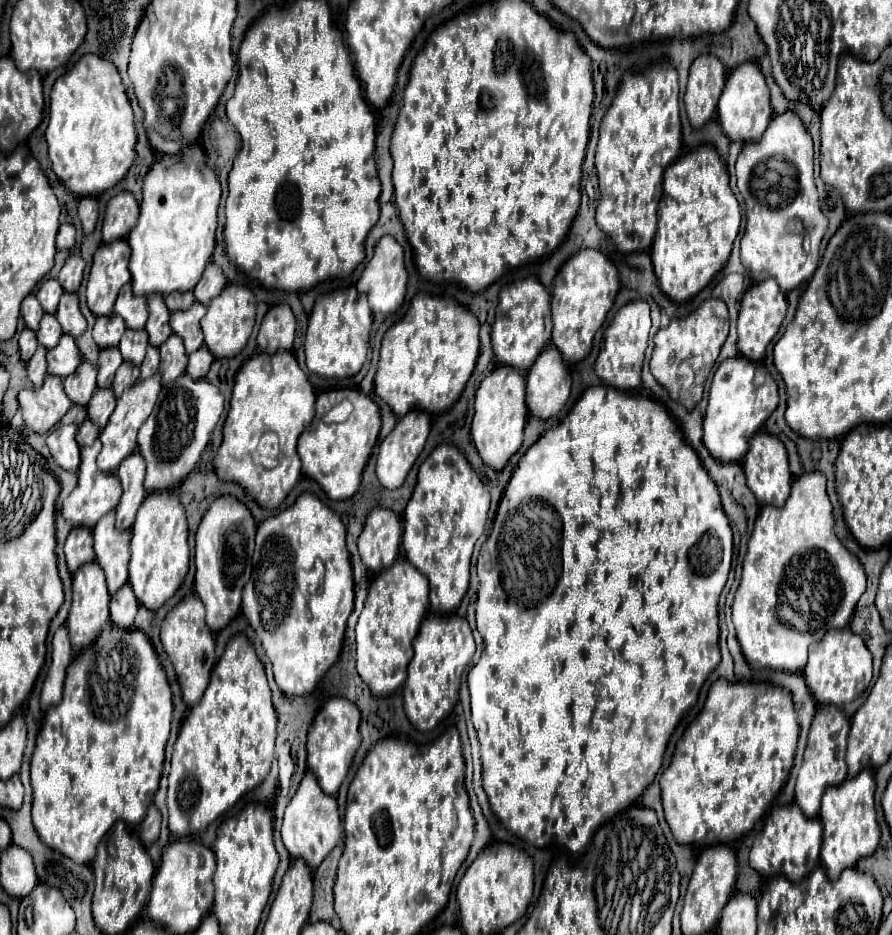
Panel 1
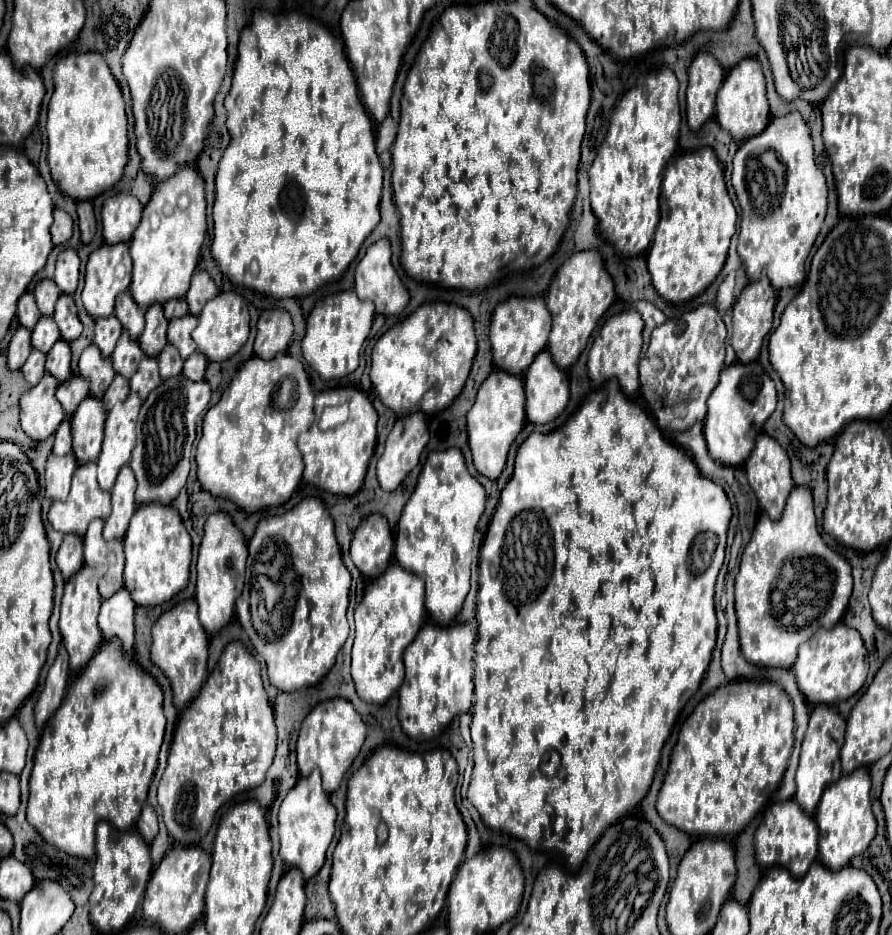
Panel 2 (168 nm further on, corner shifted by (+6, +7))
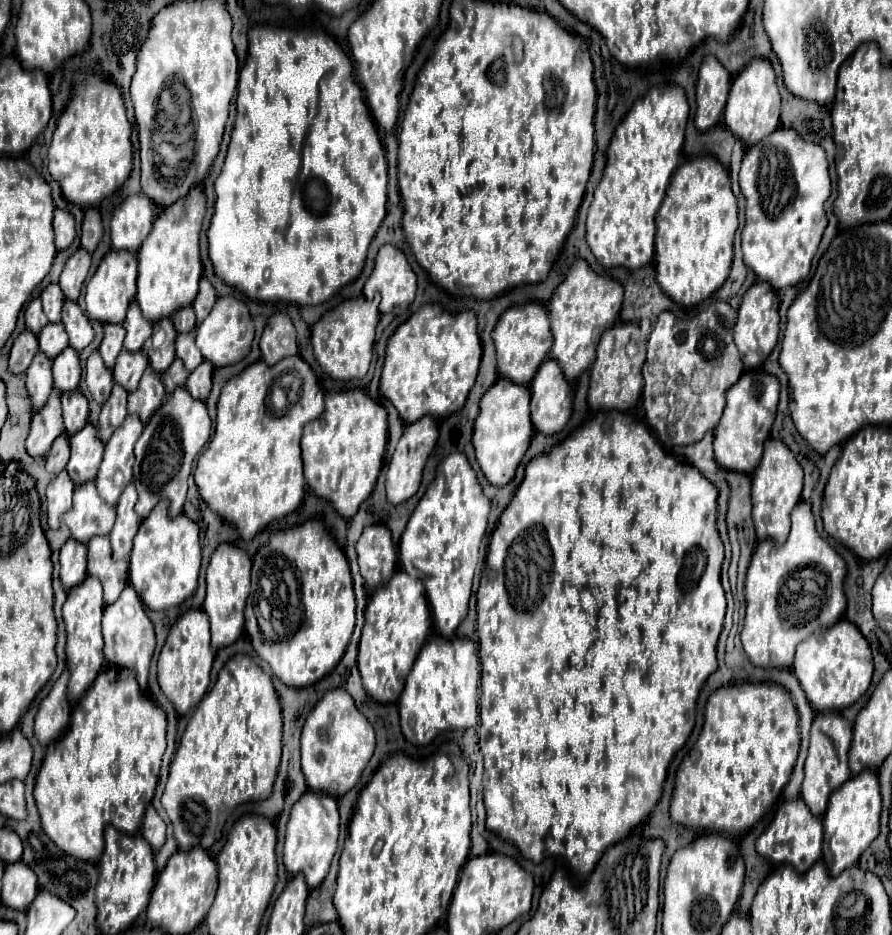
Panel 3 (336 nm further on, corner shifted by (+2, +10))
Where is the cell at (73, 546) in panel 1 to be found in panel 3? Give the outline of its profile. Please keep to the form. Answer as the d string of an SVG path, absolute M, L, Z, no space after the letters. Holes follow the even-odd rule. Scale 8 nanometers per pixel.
M69 538L61 546L61 582L65 590L77 586L87 576L87 546Z

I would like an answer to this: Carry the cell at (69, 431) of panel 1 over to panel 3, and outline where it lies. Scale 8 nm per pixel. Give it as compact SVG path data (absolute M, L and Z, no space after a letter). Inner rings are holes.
M67 470L55 474L51 484L47 486L47 516L49 516L49 526L51 528L61 526L63 512L67 512L71 508L73 490L75 490L75 484L69 478Z

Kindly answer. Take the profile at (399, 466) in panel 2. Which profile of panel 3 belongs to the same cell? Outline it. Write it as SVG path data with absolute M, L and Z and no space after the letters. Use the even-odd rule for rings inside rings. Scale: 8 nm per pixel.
M423 416L419 418L417 422L413 424L407 424L405 430L403 430L403 436L399 438L397 442L397 448L393 452L393 458L387 466L387 478L385 478L385 488L387 488L387 500L391 504L401 504L405 500L409 500L417 488L419 488L419 482L421 482L421 472L423 472L423 466L437 442L437 422L433 416Z

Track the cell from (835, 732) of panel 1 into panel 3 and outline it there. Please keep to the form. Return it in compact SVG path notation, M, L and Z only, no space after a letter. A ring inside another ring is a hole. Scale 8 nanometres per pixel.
M819 712L811 726L809 756L805 760L805 780L801 786L801 798L807 802L811 814L823 816L829 794L839 788L851 774L847 766L847 752L851 744L851 724L839 712Z

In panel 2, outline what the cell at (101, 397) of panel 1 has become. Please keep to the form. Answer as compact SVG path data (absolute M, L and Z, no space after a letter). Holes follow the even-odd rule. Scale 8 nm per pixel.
M87 397L87 401L83 401L71 417L73 457L77 465L97 461L103 443L105 417L107 413L103 409L103 403L95 397Z

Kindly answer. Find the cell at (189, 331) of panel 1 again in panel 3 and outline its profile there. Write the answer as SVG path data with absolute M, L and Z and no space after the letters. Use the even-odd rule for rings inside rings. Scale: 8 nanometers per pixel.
M183 332L177 336L177 356L185 362L189 372L195 370L199 362L203 362L203 356L195 346L195 332Z

